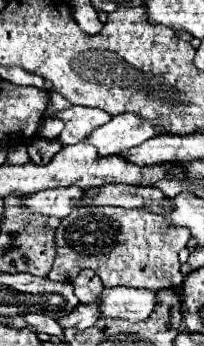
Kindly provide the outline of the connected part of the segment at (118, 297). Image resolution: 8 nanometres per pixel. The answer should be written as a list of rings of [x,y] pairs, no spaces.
[[[107,287],[101,293],[99,319],[127,319],[143,321],[155,307],[155,291],[131,289],[131,287]]]

